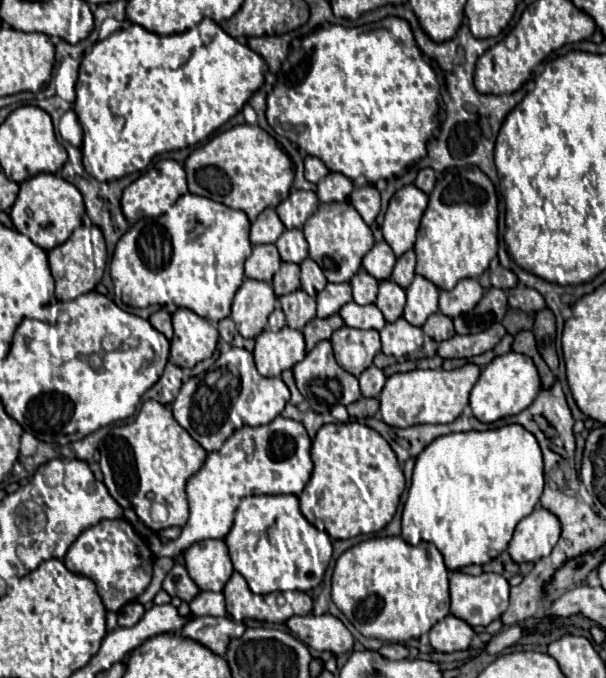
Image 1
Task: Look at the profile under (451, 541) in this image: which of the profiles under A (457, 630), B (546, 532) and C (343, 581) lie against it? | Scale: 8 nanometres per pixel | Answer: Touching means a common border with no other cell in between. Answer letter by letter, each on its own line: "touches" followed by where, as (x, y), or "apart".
A: apart
B: touches (517, 524)
C: touches (433, 544)

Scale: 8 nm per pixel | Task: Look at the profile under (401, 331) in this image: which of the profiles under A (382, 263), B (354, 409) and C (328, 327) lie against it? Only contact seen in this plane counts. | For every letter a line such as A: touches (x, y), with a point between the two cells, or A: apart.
A: apart
B: apart
C: apart

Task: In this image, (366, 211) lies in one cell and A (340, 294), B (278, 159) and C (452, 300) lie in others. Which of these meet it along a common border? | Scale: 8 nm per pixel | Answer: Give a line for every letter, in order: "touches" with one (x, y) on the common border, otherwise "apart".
A: apart
B: apart
C: apart

